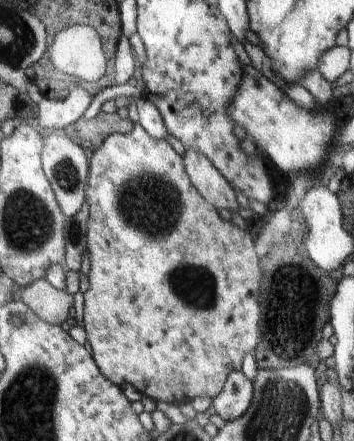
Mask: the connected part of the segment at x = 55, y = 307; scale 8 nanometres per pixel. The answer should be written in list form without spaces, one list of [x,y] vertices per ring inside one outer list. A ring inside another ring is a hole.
[[[37,279],[27,287],[18,287],[18,298],[28,305],[39,319],[60,326],[73,308],[73,296],[55,289],[46,279]]]

